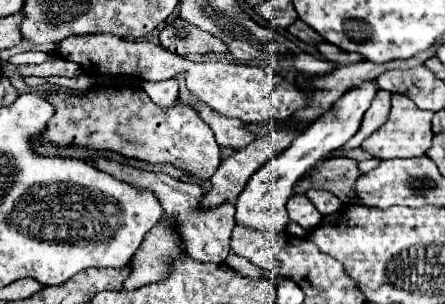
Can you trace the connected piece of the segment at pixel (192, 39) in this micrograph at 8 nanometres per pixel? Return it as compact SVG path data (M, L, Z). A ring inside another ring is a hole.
M180 17L168 21L168 25L160 31L160 45L180 57L186 57L190 53L226 53L224 41L212 37L210 33L204 33Z

